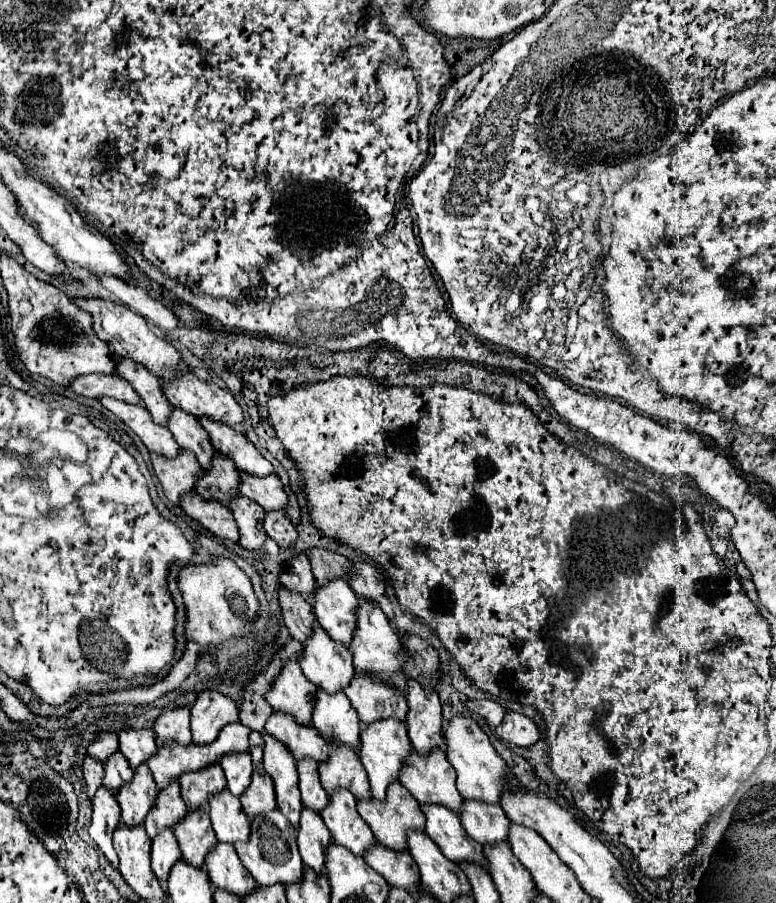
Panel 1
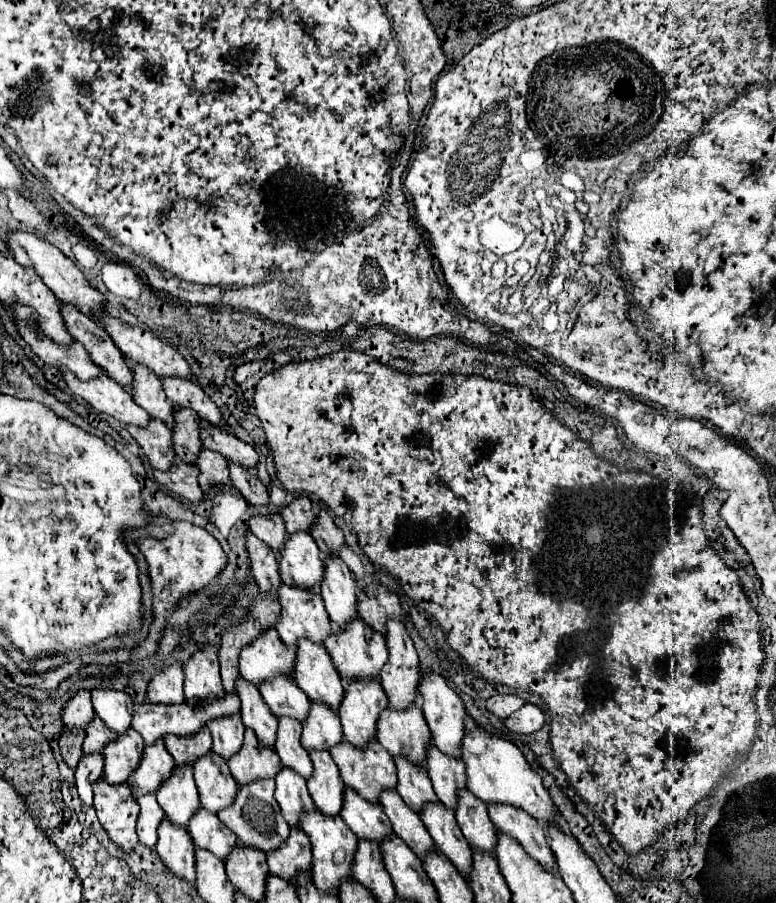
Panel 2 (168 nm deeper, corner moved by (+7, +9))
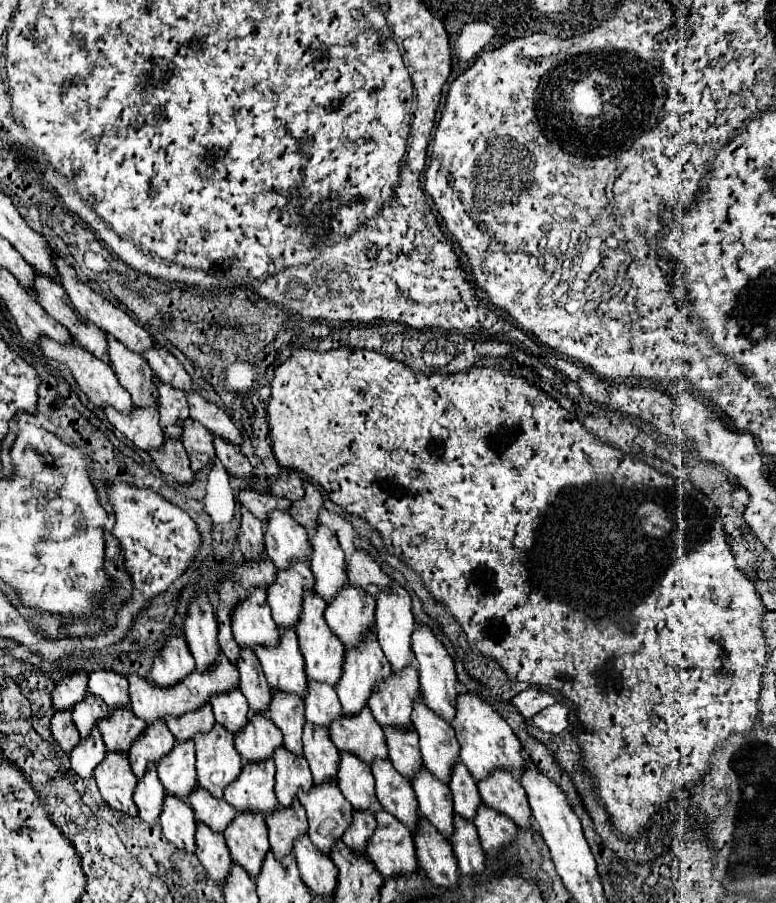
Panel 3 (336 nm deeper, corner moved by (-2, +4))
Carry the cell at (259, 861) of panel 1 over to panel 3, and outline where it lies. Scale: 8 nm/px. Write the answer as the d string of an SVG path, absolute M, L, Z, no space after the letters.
M265 761L265 765L245 765L239 781L227 787L225 801L239 813L261 813L271 815L281 809L275 793L275 763Z

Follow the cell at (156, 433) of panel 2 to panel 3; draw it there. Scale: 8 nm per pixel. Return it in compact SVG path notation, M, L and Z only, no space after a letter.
M105 409L107 419L115 429L119 429L129 441L133 441L143 451L163 449L165 433L159 427L159 411L157 409L139 409L125 415L115 409Z

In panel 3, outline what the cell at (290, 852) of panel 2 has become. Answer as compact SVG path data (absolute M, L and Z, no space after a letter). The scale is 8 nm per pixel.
M295 801L291 809L281 809L281 813L275 813L275 817L265 817L265 823L269 827L271 851L277 861L283 861L283 857L293 851L295 841L309 831L305 809L299 801Z

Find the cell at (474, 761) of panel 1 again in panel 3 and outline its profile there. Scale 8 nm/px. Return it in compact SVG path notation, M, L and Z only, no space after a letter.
M419 625L413 633L413 653L417 659L417 669L419 669L419 683L421 683L421 693L423 693L423 701L425 705L439 715L441 719L445 719L447 723L451 723L455 719L455 701L459 695L459 687L457 687L457 673L453 667L453 659L451 655L445 651L445 647L433 637L433 633L429 631L427 625Z

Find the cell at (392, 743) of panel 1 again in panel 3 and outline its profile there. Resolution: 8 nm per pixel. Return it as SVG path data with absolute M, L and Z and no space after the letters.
M369 633L363 641L363 645L359 645L359 649L347 649L345 651L345 663L343 663L343 677L339 679L339 685L335 687L339 701L343 705L343 715L347 717L355 717L357 713L361 713L363 707L367 707L369 697L373 695L375 687L379 681L387 681L391 679L391 665L385 657L385 653L379 649L377 637L375 633Z

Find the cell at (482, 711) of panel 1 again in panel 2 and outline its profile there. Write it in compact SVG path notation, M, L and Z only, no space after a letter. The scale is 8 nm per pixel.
M498 694L498 696L492 696L490 700L486 700L486 708L492 714L496 714L498 718L510 716L518 708L522 708L524 704L526 704L526 700L520 698L520 696L516 696L516 694Z

